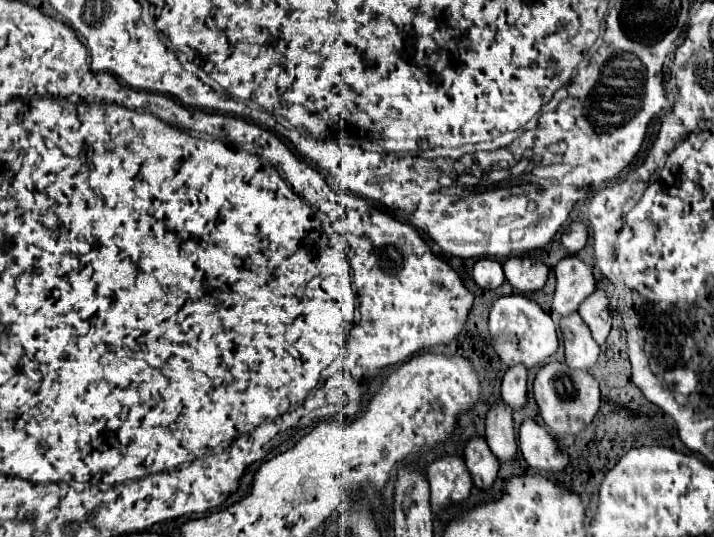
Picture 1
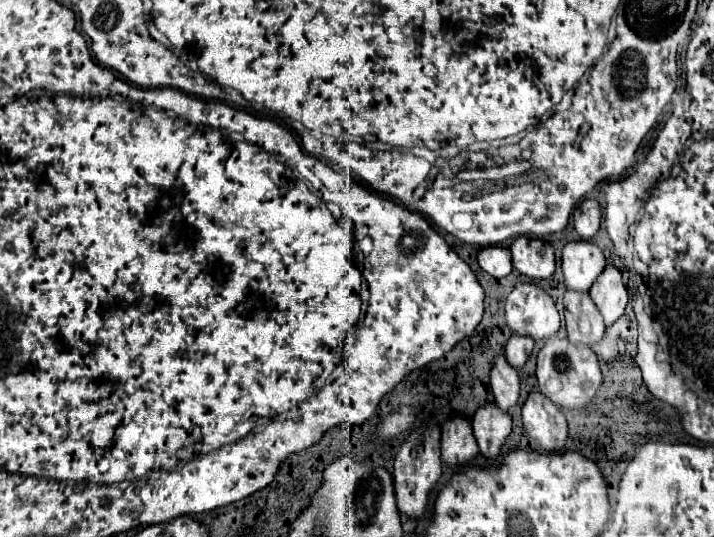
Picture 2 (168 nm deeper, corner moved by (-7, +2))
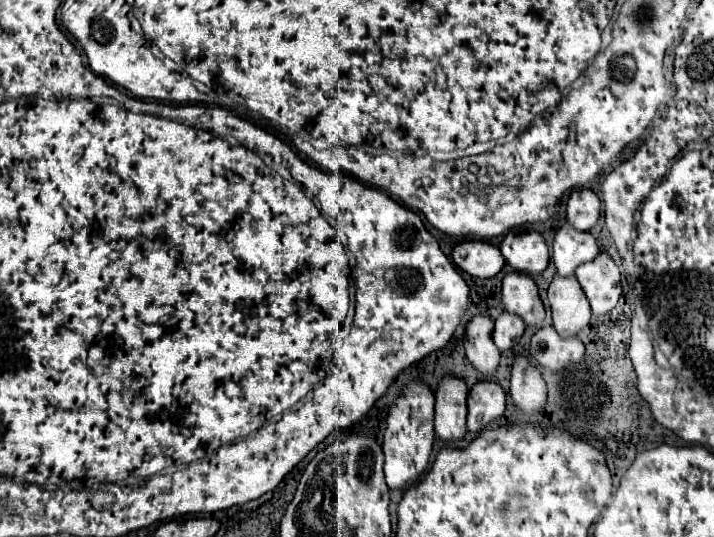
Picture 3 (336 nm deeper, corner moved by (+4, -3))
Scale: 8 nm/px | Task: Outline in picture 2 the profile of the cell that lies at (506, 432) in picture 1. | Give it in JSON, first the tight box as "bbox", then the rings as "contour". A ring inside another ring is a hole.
{"bbox":[491,354,519,414],"contour":[[[505,354],[497,356],[497,362],[491,370],[491,390],[493,390],[493,396],[495,396],[495,404],[503,412],[513,414],[513,408],[519,402],[519,376],[507,364]]]}

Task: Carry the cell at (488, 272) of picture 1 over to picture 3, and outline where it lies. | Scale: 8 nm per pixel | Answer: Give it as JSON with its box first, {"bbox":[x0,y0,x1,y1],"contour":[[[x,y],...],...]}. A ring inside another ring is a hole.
{"bbox":[452,241,504,279],"contour":[[[462,241],[452,249],[452,261],[472,277],[490,279],[500,273],[504,265],[504,257],[498,247],[490,245],[488,241]]]}

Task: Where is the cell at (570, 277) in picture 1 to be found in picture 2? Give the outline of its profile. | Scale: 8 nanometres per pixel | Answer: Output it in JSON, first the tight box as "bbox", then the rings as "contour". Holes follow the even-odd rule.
{"bbox":[561,240,607,292],"contour":[[[585,240],[565,244],[561,260],[565,286],[577,292],[589,292],[597,276],[607,266],[603,252],[595,244]]]}

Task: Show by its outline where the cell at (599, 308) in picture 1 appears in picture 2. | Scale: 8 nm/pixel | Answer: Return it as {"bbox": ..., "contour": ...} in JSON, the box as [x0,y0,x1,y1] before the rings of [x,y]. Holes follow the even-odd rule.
{"bbox":[589,266,629,326],"contour":[[[607,266],[599,274],[599,280],[595,280],[595,284],[591,286],[589,296],[591,296],[593,304],[597,306],[597,310],[601,312],[601,316],[605,318],[607,326],[611,326],[615,320],[619,320],[623,316],[627,300],[629,300],[619,268]]]}

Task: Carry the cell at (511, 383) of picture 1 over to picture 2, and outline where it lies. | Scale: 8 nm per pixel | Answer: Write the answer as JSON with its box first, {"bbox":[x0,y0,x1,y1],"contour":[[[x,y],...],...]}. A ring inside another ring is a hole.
{"bbox":[505,336,533,370],"contour":[[[511,336],[507,346],[505,346],[505,356],[507,362],[511,364],[511,368],[521,370],[529,358],[533,350],[533,340],[531,338],[523,338],[523,336]]]}

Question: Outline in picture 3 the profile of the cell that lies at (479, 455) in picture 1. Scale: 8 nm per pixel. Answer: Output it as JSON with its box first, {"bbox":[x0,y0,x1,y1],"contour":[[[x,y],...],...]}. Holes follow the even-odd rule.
{"bbox":[468,381,506,431],"contour":[[[478,381],[468,395],[468,431],[480,431],[502,417],[506,393],[498,381]]]}

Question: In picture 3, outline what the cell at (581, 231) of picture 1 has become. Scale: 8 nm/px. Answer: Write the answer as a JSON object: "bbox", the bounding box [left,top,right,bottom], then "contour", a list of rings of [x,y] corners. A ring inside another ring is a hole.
{"bbox":[568,187,600,231],"contour":[[[580,187],[574,189],[568,197],[568,223],[576,225],[580,231],[590,231],[600,217],[600,199],[598,195],[588,189]]]}

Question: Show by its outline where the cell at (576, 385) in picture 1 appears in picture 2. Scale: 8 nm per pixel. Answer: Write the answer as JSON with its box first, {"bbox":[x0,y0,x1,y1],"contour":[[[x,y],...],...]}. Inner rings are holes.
{"bbox":[537,338,603,410],"contour":[[[551,338],[537,356],[537,382],[541,394],[549,398],[557,408],[575,410],[587,406],[595,398],[599,386],[603,384],[603,376],[599,370],[597,356],[591,348],[575,346],[569,340]]]}

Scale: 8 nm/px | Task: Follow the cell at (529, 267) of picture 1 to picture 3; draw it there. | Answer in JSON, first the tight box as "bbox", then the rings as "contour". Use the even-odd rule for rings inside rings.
{"bbox":[500,231,548,275],"contour":[[[510,231],[500,243],[504,259],[520,273],[538,275],[548,265],[548,247],[544,237],[534,231]]]}

